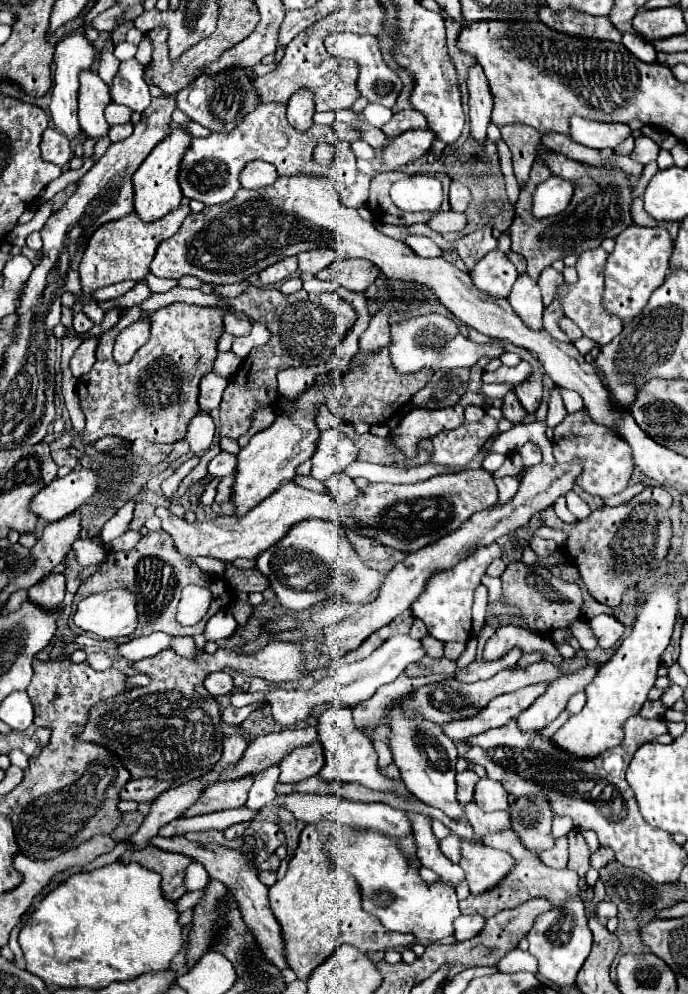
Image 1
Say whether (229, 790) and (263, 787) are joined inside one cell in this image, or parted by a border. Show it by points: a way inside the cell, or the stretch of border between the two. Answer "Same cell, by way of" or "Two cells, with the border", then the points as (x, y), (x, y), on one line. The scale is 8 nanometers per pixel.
Two cells, with the border (245, 806), (245, 803), (247, 803), (248, 801), (249, 791), (251, 790), (253, 783), (255, 782), (256, 774)

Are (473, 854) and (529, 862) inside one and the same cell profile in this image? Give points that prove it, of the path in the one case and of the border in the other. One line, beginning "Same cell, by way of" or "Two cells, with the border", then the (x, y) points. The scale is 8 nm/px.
Two cells, with the border (504, 879), (507, 878), (507, 875), (511, 874), (511, 871), (515, 870), (517, 866), (516, 859), (513, 859), (513, 856), (507, 852), (481, 843)

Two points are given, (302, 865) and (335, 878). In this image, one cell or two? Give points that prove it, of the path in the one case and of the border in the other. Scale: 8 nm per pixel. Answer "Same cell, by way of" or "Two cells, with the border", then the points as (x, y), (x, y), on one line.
Same cell, by way of (316, 874)

